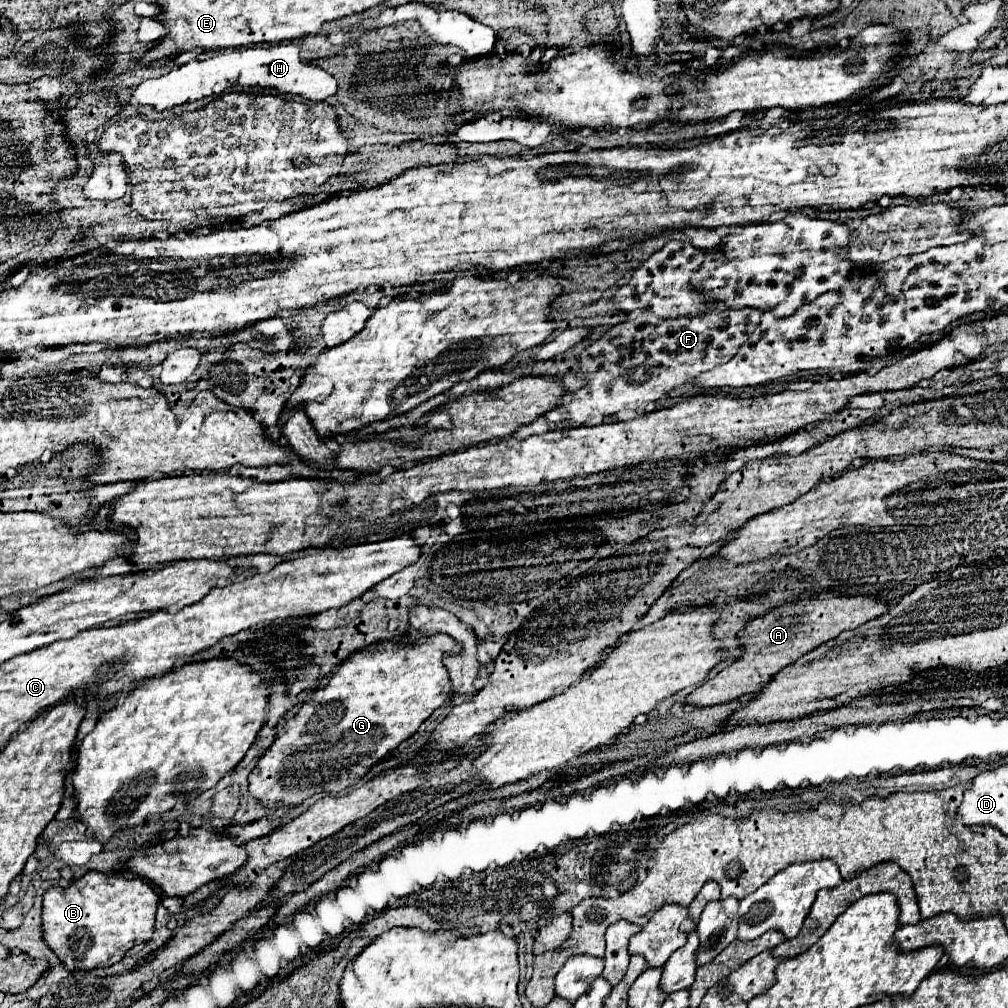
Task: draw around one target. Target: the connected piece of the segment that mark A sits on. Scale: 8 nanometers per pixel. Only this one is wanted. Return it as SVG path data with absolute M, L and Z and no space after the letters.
M860 595L812 597L812 599L802 599L802 601L772 609L764 617L752 619L748 627L742 631L742 641L746 641L746 647L742 647L744 655L736 663L720 671L712 681L696 689L686 703L696 707L710 707L710 705L740 699L744 695L758 693L774 675L778 675L784 667L794 665L808 651L816 649L818 645L830 639L836 639L842 631L856 629L862 623L884 615L886 611L888 611L888 603L884 599L860 597Z

